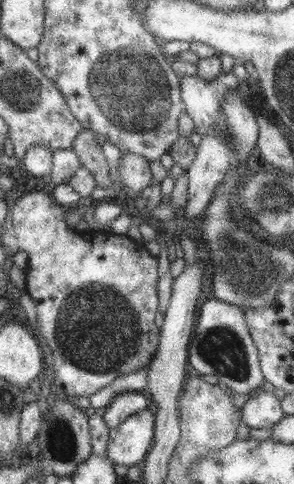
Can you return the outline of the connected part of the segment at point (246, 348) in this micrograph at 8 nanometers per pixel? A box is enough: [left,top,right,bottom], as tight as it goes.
[192,297,265,395]

